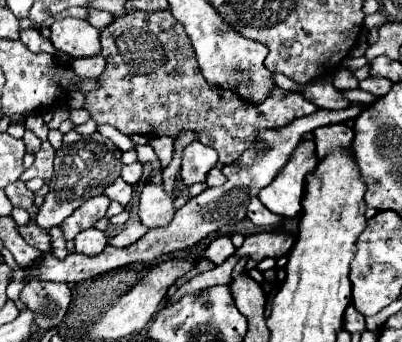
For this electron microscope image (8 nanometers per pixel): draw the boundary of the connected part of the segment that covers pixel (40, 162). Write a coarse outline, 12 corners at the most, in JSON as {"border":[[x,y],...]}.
{"border":[[43,141],[35,163],[21,179],[53,177],[55,149]]}

